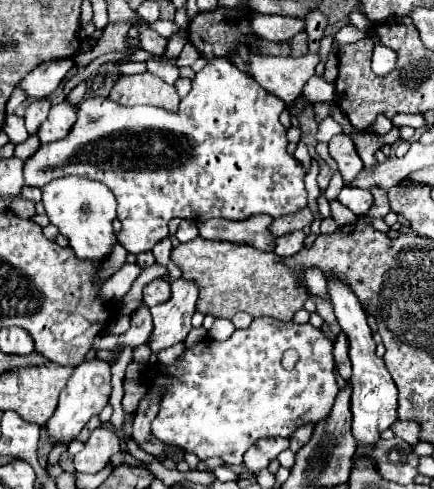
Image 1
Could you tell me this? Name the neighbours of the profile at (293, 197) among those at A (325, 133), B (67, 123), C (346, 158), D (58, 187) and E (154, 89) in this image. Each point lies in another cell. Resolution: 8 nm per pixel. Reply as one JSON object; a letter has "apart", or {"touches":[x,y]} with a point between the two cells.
{"A":"apart","B":{"touches":[68,132]},"C":"apart","D":{"touches":[90,179]},"E":{"touches":[146,104]}}

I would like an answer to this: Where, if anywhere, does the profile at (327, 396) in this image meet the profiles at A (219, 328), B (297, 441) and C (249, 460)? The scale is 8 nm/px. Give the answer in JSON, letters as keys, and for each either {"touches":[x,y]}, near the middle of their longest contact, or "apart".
{"A":{"touches":[221,340]},"B":{"touches":[299,427]},"C":{"touches":[261,439]}}

